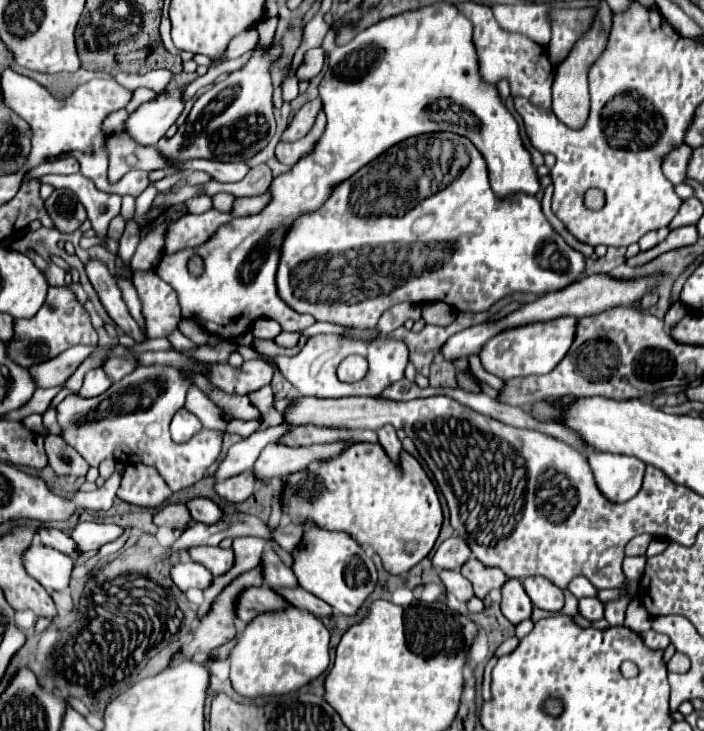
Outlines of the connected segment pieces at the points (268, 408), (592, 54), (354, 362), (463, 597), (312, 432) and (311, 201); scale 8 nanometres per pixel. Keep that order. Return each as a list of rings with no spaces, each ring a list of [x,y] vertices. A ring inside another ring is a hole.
[[[267,385],[267,387],[261,387],[261,389],[257,389],[257,391],[253,391],[253,393],[249,395],[249,399],[251,399],[251,403],[261,411],[263,419],[265,419],[267,415],[279,413],[279,411],[275,409],[275,395],[273,395],[273,391],[271,391],[269,385]]]
[[[601,3],[599,7],[601,9],[599,9],[597,19],[595,19],[591,31],[587,33],[587,37],[579,39],[575,43],[575,49],[569,53],[569,57],[555,71],[555,81],[553,81],[553,113],[563,123],[567,123],[573,129],[583,127],[587,121],[590,111],[589,69],[601,57],[601,53],[605,51],[605,47],[609,43],[609,35],[611,35],[611,11],[609,11],[607,3]]]
[[[359,355],[347,357],[337,369],[341,381],[359,381],[365,377],[365,371],[367,371],[367,361],[363,361],[363,357]]]
[[[441,571],[441,581],[445,583],[447,591],[453,593],[461,603],[467,603],[473,597],[473,587],[471,581],[467,581],[461,571]]]
[[[299,425],[287,431],[283,437],[279,437],[277,445],[287,447],[311,447],[315,443],[333,443],[333,441],[345,441],[351,439],[353,431],[345,429],[327,429],[327,427],[315,427],[315,425]]]
[[[435,3],[431,7],[423,7],[417,13],[409,11],[403,15],[383,19],[371,25],[369,29],[361,31],[349,45],[343,45],[343,47],[335,45],[335,35],[329,33],[323,41],[323,49],[327,51],[327,57],[329,57],[329,67],[319,83],[319,97],[327,113],[327,127],[323,135],[319,137],[319,141],[315,143],[313,151],[307,157],[301,157],[301,161],[297,161],[289,171],[277,175],[271,181],[267,189],[271,193],[271,201],[263,207],[263,211],[255,215],[231,219],[229,223],[221,225],[215,231],[215,235],[203,245],[197,245],[193,249],[183,249],[173,255],[163,255],[159,265],[155,267],[157,273],[153,269],[133,273],[133,283],[139,291],[139,299],[143,305],[141,313],[145,317],[147,337],[149,339],[169,337],[181,321],[181,311],[185,319],[197,321],[201,327],[205,327],[207,333],[213,333],[213,335],[219,333],[221,337],[225,337],[221,329],[227,323],[237,321],[239,317],[243,319],[247,317],[247,327],[251,321],[259,317],[275,319],[285,331],[301,331],[313,325],[315,319],[311,315],[295,313],[287,303],[283,303],[283,299],[277,293],[275,277],[277,277],[281,245],[285,241],[285,235],[301,215],[317,211],[331,197],[333,189],[339,183],[347,181],[361,167],[365,167],[375,157],[379,157],[383,151],[387,151],[389,147],[397,145],[399,141],[407,137],[433,133],[433,131],[451,131],[451,133],[463,135],[479,149],[479,153],[487,161],[491,189],[499,199],[505,199],[517,193],[536,195],[537,191],[540,191],[539,177],[531,163],[529,151],[521,143],[517,121],[505,109],[503,101],[499,99],[497,89],[479,79],[475,47],[471,41],[471,27],[473,27],[471,21],[463,17],[455,9],[455,5]],[[195,253],[205,259],[205,273],[201,277],[193,277],[187,271],[187,261]]]

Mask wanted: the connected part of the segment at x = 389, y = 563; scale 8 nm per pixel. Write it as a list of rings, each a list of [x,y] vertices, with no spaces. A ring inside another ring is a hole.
[[[349,443],[339,455],[311,463],[307,479],[297,487],[283,481],[281,499],[293,521],[301,519],[303,525],[313,523],[321,529],[343,531],[359,545],[375,547],[391,575],[403,575],[425,559],[443,523],[437,491],[419,461],[403,449],[399,465],[393,465],[379,443]]]

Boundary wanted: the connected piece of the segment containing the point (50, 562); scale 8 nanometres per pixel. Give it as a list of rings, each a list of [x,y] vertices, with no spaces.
[[[35,543],[23,555],[23,565],[47,591],[65,591],[69,587],[73,561],[57,549]]]

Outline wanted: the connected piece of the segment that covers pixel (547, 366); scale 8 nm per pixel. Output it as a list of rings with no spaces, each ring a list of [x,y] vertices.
[[[559,317],[547,323],[531,323],[499,333],[483,347],[479,357],[483,367],[489,373],[501,377],[503,381],[513,377],[527,377],[527,375],[547,375],[567,355],[567,351],[575,341],[575,333],[577,333],[575,317]]]

